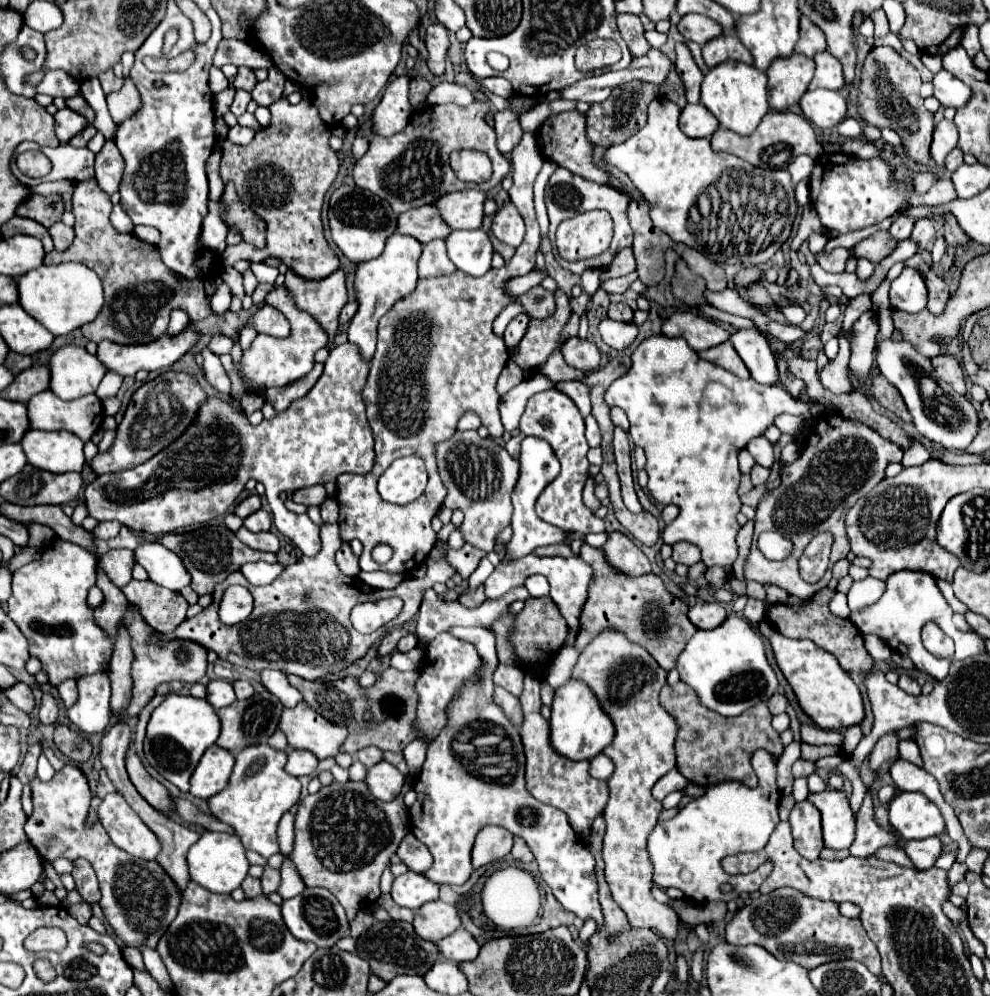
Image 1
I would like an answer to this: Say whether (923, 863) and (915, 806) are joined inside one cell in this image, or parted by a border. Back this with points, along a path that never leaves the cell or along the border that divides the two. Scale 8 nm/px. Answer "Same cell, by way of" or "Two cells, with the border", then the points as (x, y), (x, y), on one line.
Two cells, with the border (901, 841), (921, 840), (929, 837), (939, 836)

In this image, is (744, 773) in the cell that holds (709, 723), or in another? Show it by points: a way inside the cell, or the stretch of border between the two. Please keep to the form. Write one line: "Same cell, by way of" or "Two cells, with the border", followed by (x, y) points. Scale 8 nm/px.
Same cell, by way of (742, 773)

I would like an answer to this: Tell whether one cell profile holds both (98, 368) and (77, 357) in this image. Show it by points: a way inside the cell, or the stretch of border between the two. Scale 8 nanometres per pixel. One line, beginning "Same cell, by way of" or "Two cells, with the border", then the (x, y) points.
Same cell, by way of (84, 368)

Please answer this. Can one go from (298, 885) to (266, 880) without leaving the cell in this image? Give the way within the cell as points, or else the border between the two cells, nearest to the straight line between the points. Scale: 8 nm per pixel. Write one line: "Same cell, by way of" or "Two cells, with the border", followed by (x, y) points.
Two cells, with the border (278, 892), (278, 888), (280, 887), (282, 881), (280, 870)

